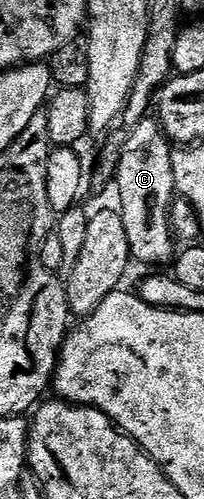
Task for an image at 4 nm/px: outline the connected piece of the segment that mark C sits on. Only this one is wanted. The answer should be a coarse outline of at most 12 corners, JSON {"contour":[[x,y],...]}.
{"contour":[[155,116],[127,130],[114,185],[131,260],[171,262],[170,142]]}

